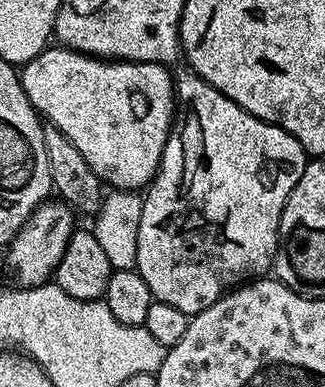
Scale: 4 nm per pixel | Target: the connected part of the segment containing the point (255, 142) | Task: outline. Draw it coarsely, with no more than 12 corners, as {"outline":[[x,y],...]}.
{"outline":[[192,69],[138,271],[187,316],[273,266],[307,152]]}

